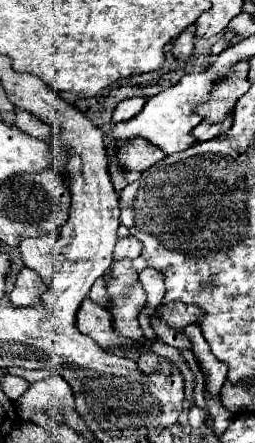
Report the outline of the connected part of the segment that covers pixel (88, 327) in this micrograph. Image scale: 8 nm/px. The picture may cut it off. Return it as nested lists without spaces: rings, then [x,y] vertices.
[[[89,298],[81,302],[75,324],[85,336],[91,336],[97,344],[119,344],[117,332],[113,332],[111,326],[111,314]]]

